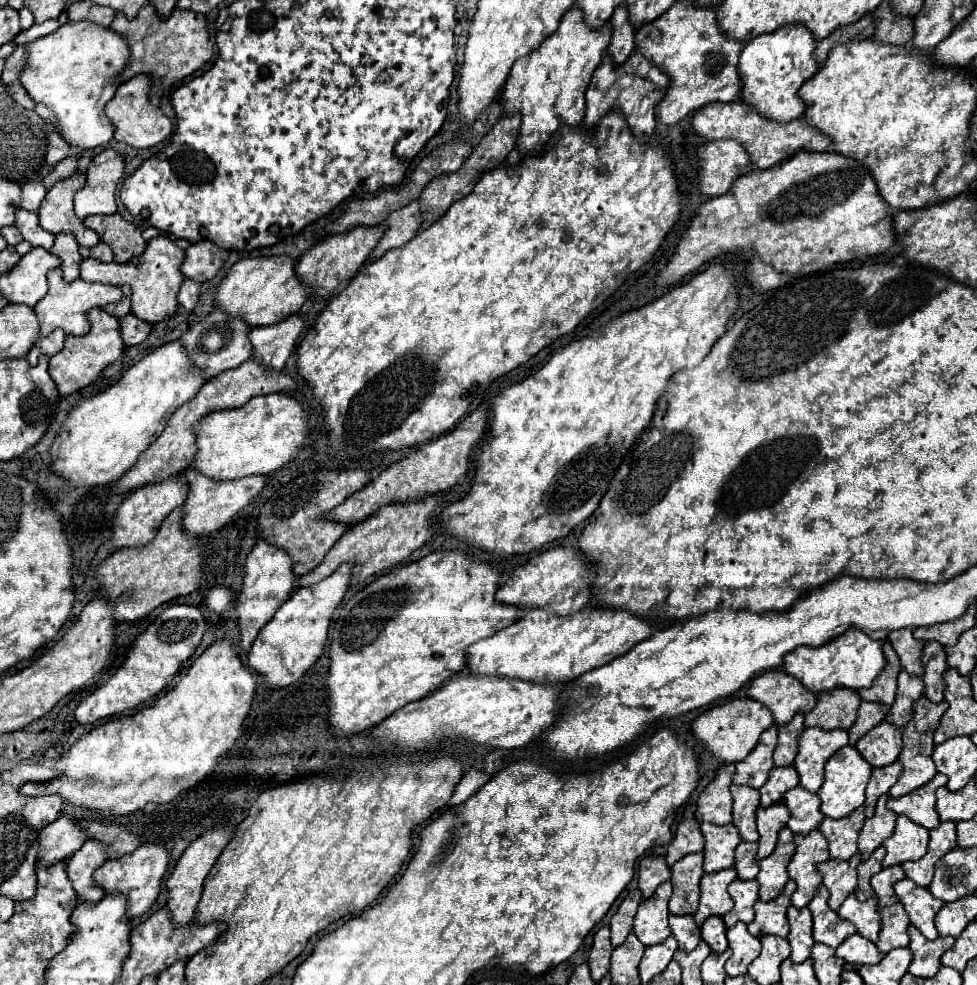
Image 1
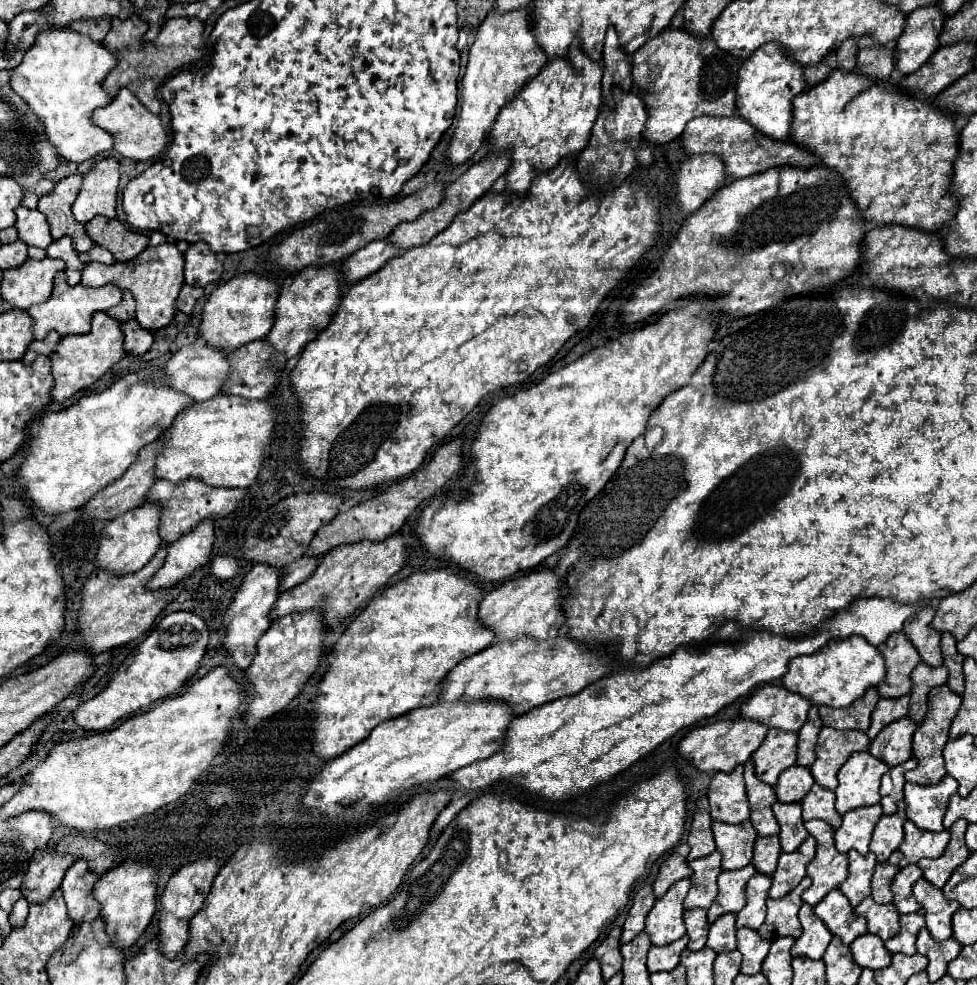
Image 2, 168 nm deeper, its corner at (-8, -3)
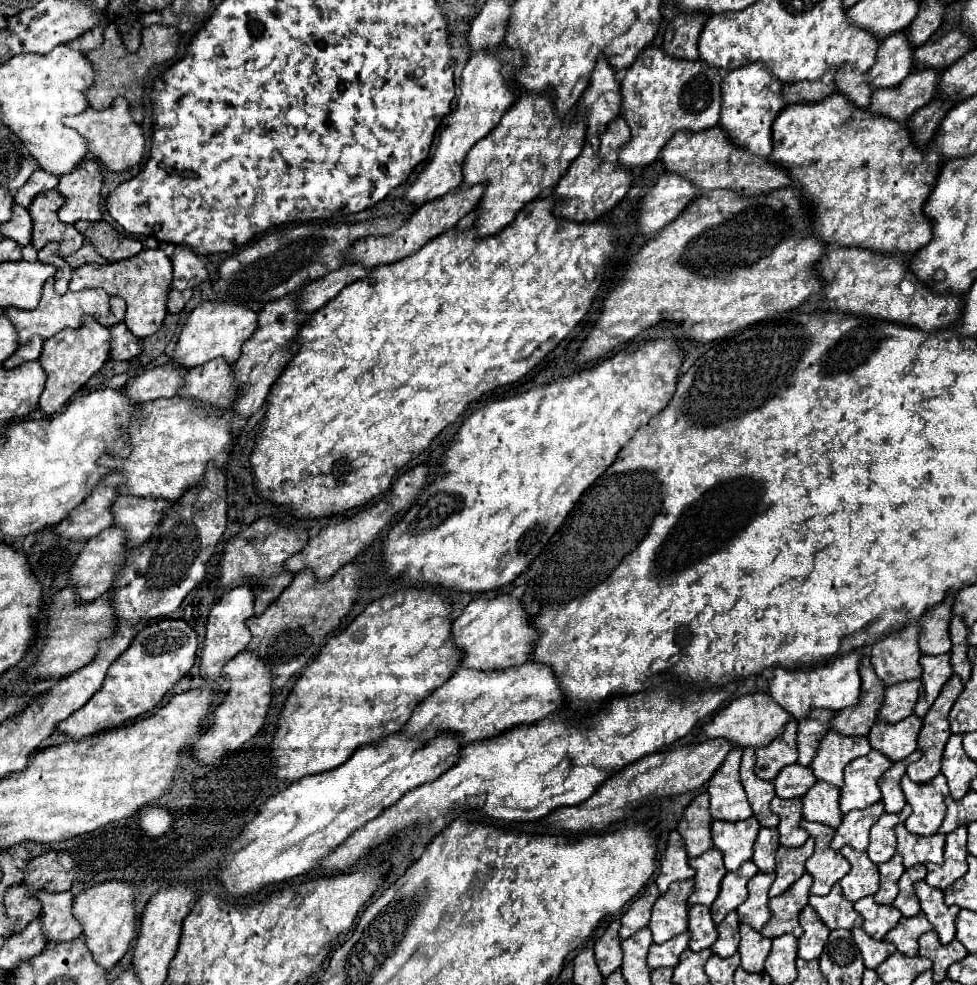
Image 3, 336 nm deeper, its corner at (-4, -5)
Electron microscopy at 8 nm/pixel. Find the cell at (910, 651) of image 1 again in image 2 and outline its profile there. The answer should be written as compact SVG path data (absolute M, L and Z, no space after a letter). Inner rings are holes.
M927 604L919 612L915 612L903 626L907 638L913 642L917 652L921 654L921 660L929 666L941 666L943 656L941 656L941 632L931 628L931 620L935 616L935 606Z

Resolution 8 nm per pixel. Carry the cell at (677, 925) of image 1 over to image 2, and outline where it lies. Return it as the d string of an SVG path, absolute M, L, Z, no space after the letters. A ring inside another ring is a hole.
M703 908L687 910L687 912L685 912L685 926L687 926L687 936L689 936L687 948L693 950L693 952L705 948L707 934L709 934L707 910L703 910Z

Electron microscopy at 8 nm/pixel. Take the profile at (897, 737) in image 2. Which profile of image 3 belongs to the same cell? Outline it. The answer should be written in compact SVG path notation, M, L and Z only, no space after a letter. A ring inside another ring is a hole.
M911 714L909 718L889 724L889 722L875 722L869 732L871 748L879 750L891 762L905 760L917 748L917 734L921 730L921 718Z

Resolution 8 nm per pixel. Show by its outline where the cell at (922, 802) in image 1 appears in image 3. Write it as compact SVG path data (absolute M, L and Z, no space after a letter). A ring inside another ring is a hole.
M939 774L925 784L911 782L909 776L903 776L901 788L903 788L905 800L913 808L913 814L905 820L905 828L919 836L935 834L943 824L945 812L947 812L945 796L949 794L949 786L945 776Z

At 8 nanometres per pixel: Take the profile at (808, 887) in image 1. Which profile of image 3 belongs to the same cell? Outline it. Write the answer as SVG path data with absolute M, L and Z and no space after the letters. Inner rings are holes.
M801 820L801 828L815 838L815 852L807 860L807 872L813 876L811 894L827 896L831 886L849 872L849 862L841 856L841 852L833 852L829 848L829 842L835 836L835 830L831 826Z

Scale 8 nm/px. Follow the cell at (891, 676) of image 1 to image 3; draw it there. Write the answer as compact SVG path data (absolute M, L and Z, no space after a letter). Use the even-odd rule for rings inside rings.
M907 624L873 644L871 664L885 686L915 680L921 676L921 652L917 644L917 634L919 626Z

